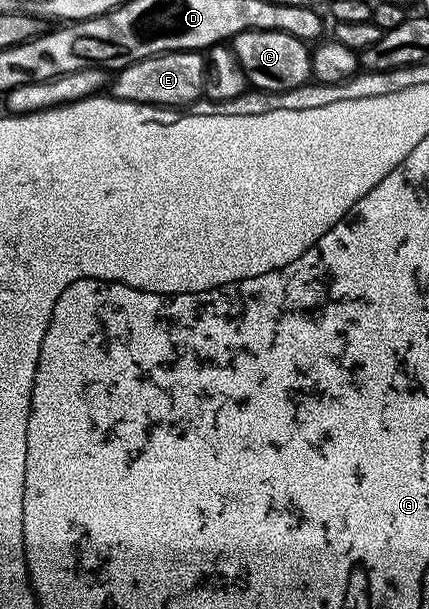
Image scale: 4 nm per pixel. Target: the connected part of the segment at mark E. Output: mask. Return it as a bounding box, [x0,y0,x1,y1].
[110,51,205,108]

